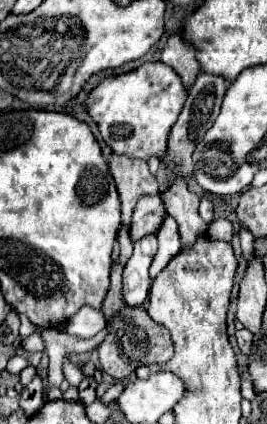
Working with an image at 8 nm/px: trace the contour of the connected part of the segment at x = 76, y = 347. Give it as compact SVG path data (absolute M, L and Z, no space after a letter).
M104 328L95 337L81 339L75 335L67 335L63 331L59 333L59 329L47 329L45 331L45 347L47 347L47 355L49 355L48 384L43 396L47 395L49 388L60 386L65 379L64 376L59 376L59 372L62 371L63 359L67 355L87 353L87 351L95 349L105 339L107 333L109 333L108 329Z

